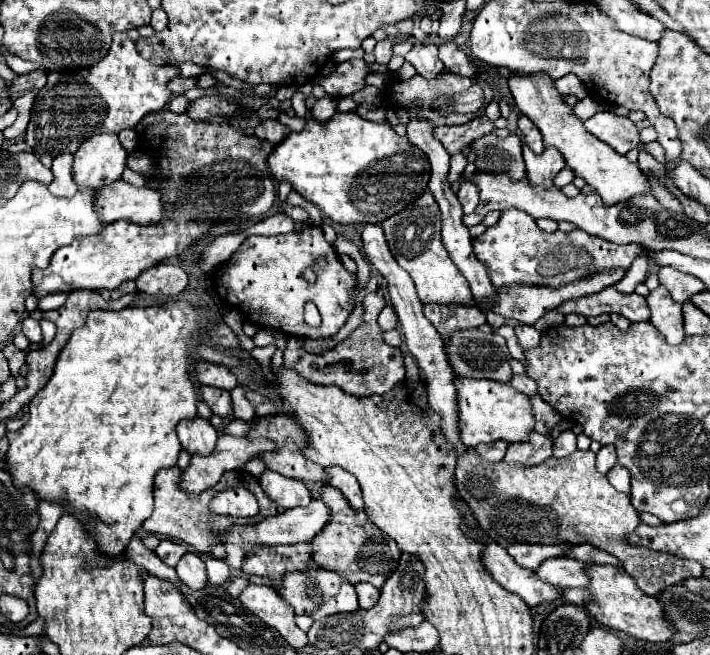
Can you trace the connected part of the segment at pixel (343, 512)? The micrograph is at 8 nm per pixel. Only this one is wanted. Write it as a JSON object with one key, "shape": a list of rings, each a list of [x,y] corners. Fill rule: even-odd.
{"shape":[[[324,487],[320,499],[332,509],[332,519],[328,527],[324,527],[324,531],[320,531],[316,539],[312,539],[316,563],[324,569],[328,567],[340,573],[352,585],[366,581],[382,589],[382,585],[396,571],[400,561],[400,549],[396,547],[396,541],[384,535],[384,531],[380,531],[370,521],[366,511],[354,511],[344,495],[340,495],[340,491],[336,491],[334,487]]]}

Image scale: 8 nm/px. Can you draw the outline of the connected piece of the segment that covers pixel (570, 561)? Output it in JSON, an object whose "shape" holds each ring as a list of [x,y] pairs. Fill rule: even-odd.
{"shape":[[[556,557],[556,559],[548,559],[548,563],[542,563],[536,569],[536,575],[540,575],[540,579],[544,579],[546,583],[552,585],[560,585],[564,589],[568,587],[588,587],[590,579],[586,575],[590,563],[578,561],[574,557]]]}

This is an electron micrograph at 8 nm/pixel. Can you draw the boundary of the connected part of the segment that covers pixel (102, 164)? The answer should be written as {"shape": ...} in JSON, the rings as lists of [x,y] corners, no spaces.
{"shape":[[[98,133],[86,139],[74,153],[72,177],[76,185],[100,189],[122,177],[128,153],[116,133]]]}

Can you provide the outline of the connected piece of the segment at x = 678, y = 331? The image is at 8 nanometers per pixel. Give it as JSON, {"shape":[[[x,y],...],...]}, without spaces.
{"shape":[[[658,287],[654,291],[650,291],[650,295],[646,297],[648,307],[652,311],[652,325],[666,337],[666,341],[670,345],[680,345],[686,339],[684,327],[682,327],[682,307],[680,303],[676,303],[666,287]]]}

